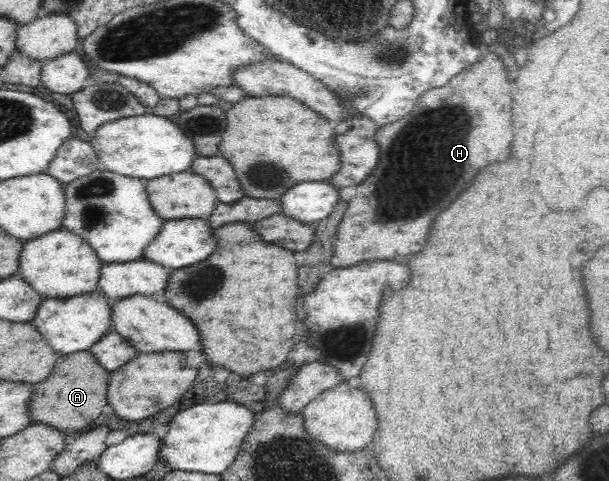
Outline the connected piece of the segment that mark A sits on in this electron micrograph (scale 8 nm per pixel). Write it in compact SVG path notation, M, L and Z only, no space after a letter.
M90 350L63 355L46 381L38 385L34 383L36 389L32 389L32 397L28 401L30 419L66 433L86 429L86 425L94 421L106 405L106 385L110 377L94 359Z

